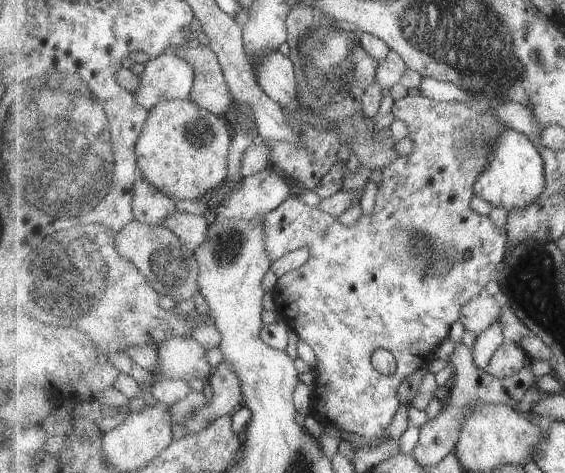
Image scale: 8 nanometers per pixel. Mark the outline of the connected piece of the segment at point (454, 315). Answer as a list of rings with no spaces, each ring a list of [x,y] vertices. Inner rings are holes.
[[[473,92],[476,94],[478,100],[474,102],[454,102],[454,101],[436,101],[429,99],[424,95],[408,96],[400,98],[393,103],[392,112],[394,118],[402,120],[407,125],[409,131],[408,138],[412,140],[413,149],[410,154],[400,155],[400,158],[396,158],[388,168],[384,168],[381,175],[377,179],[378,191],[375,198],[374,211],[369,215],[362,215],[362,218],[356,224],[348,226],[342,224],[339,219],[331,214],[322,212],[317,206],[310,206],[304,204],[304,202],[297,198],[297,193],[293,193],[288,200],[285,200],[276,210],[269,211],[264,221],[264,238],[266,238],[266,245],[268,250],[268,256],[272,261],[280,260],[286,252],[292,252],[298,250],[298,248],[307,247],[309,250],[308,260],[297,269],[294,269],[284,275],[282,275],[276,284],[274,301],[276,309],[280,311],[280,315],[288,323],[291,330],[297,333],[297,336],[304,340],[311,348],[314,358],[316,358],[316,365],[314,368],[314,382],[320,383],[323,386],[329,387],[328,393],[322,398],[318,398],[318,404],[312,406],[312,415],[322,425],[330,424],[344,429],[348,433],[357,436],[364,436],[364,438],[370,438],[370,440],[380,440],[386,436],[386,432],[390,430],[392,426],[392,420],[396,416],[396,412],[400,410],[402,404],[399,397],[400,384],[412,376],[413,372],[428,366],[432,360],[434,360],[434,352],[438,346],[447,338],[450,334],[450,328],[456,321],[460,321],[461,312],[463,306],[468,304],[470,300],[474,299],[480,293],[485,292],[485,286],[494,279],[498,271],[498,266],[503,262],[504,257],[507,255],[508,248],[508,231],[507,228],[498,228],[488,215],[480,215],[472,206],[470,206],[470,200],[475,195],[476,180],[480,178],[480,174],[488,168],[488,162],[492,160],[492,150],[494,150],[494,140],[500,136],[500,132],[507,125],[504,124],[494,108],[496,106],[502,106],[504,102],[486,97],[480,92]],[[416,234],[426,234],[432,238],[432,242],[440,248],[440,250],[446,250],[448,256],[456,262],[454,268],[448,272],[447,276],[436,276],[436,274],[426,274],[424,266],[424,258],[416,246]],[[384,348],[389,351],[396,360],[396,371],[390,375],[384,375],[382,372],[378,372],[374,366],[372,366],[372,354],[376,350]]]

